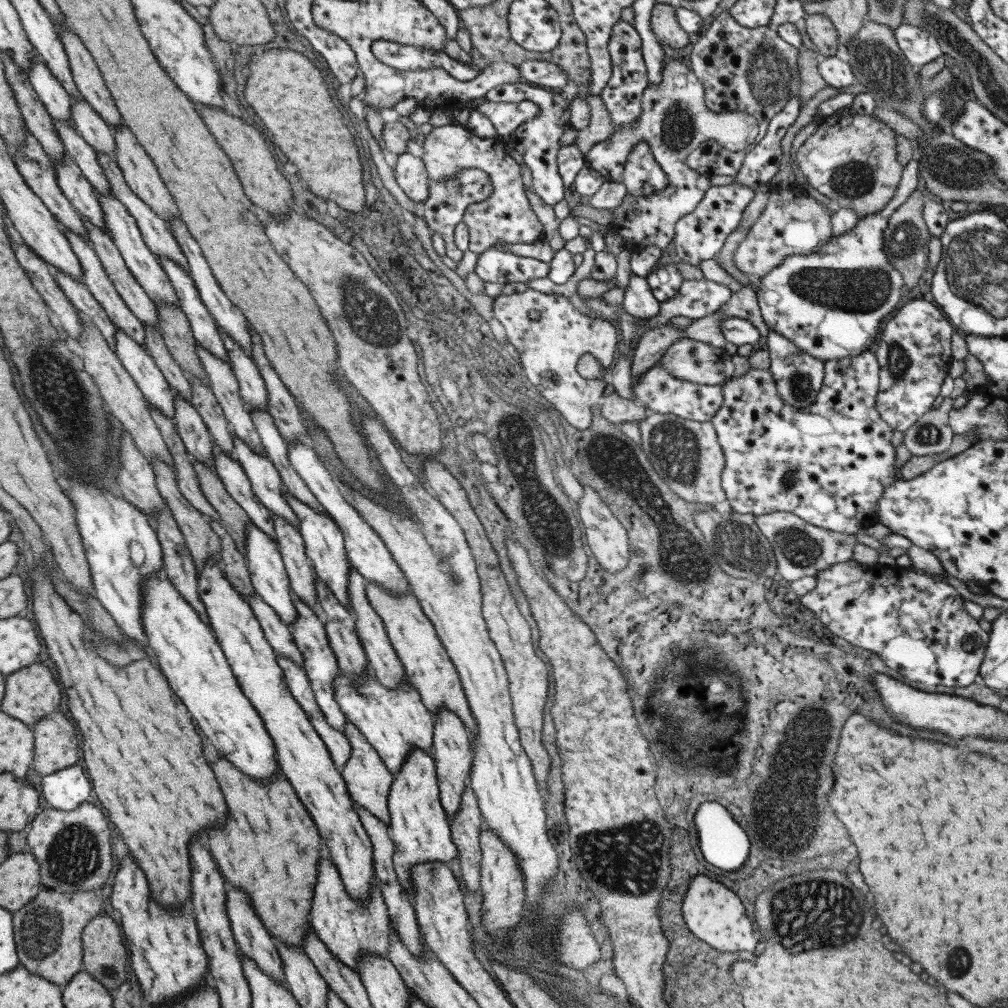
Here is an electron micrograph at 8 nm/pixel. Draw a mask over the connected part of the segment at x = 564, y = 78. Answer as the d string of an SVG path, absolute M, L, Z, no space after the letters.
M528 60L518 65L520 77L523 82L528 82L538 87L544 87L548 90L557 90L565 87L569 82L568 75L552 63L545 61Z

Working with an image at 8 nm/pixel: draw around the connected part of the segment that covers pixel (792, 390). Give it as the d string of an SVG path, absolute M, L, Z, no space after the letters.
M771 328L766 340L763 347L769 352L771 360L769 371L774 378L780 398L794 408L806 408L814 404L823 383L825 361L818 360L800 350L791 340L784 338Z

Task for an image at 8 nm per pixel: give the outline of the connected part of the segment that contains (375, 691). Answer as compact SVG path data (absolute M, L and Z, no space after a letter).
M369 667L369 671L357 683L341 672L331 687L334 700L340 705L347 720L356 725L376 749L393 776L399 773L412 749L426 749L432 754L435 717L422 702L420 693L408 682L407 676L396 688L387 689Z

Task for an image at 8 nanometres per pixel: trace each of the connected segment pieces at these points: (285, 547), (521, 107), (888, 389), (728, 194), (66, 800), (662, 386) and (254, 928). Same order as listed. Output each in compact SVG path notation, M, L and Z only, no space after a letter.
M271 514L276 531L277 548L285 564L294 596L302 599L310 608L316 604L317 577L313 564L306 555L304 540L296 528L286 524L284 517Z
M485 102L471 110L478 110L493 122L498 137L511 136L525 122L531 121L540 114L540 108L534 102L516 103Z
M914 298L900 308L881 330L878 349L879 393L877 409L892 430L904 432L932 409L954 358L951 338L956 328L934 304Z
M738 183L710 186L698 206L676 223L673 238L674 258L698 266L700 261L715 259L725 245L729 234L738 228L746 207L754 197L755 188L745 187Z
M76 764L58 770L54 774L44 775L40 788L42 788L44 800L46 800L52 808L55 808L56 810L65 810L66 812L74 810L83 802L88 802L87 800L90 798L90 792L92 792L92 786L90 785L88 776L84 774L84 769Z
M655 364L646 374L638 380L633 380L634 401L642 405L650 413L668 414L672 413L696 422L708 422L712 420L717 410L720 410L724 402L723 388L720 385L708 386L707 384L696 384L687 379L672 376L661 364Z
M227 887L227 901L225 907L229 921L231 922L231 929L233 930L236 944L239 946L240 954L255 960L255 965L258 965L266 974L269 974L269 977L287 986L283 971L284 966L279 957L277 946L275 945L276 942L271 937L268 929L264 926L264 923L260 920L258 913L253 909L249 896L238 887Z

